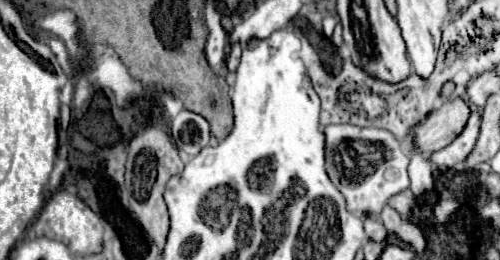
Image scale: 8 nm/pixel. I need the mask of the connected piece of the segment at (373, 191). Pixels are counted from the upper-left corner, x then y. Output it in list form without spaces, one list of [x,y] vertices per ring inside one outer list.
[[[331,124],[325,126],[325,168],[329,174],[329,180],[337,186],[337,190],[343,196],[355,196],[353,208],[361,208],[363,212],[381,212],[385,202],[393,196],[409,188],[409,176],[407,176],[407,164],[409,164],[409,154],[401,148],[397,138],[379,128],[361,128],[353,124]]]

